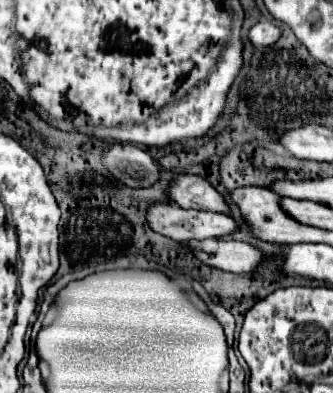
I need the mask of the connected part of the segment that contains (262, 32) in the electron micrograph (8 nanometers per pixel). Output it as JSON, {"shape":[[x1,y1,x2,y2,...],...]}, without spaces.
{"shape":[[258,22,248,30,248,40,254,46,270,46,280,38,280,28,270,22]]}

